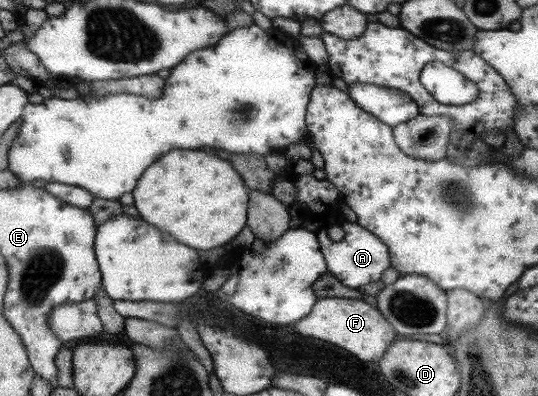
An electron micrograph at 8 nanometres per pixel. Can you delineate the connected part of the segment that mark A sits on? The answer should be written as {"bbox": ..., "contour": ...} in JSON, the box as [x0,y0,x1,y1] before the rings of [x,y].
{"bbox":[317,221,389,290],"contour":[[[343,221],[340,226],[345,231],[345,235],[340,241],[333,241],[328,233],[327,227],[321,226],[317,232],[321,247],[324,250],[325,259],[328,260],[329,273],[337,277],[345,287],[359,290],[359,287],[379,281],[383,271],[389,269],[389,253],[387,253],[387,244],[384,240],[370,232],[368,228],[361,227],[361,224]]]}

